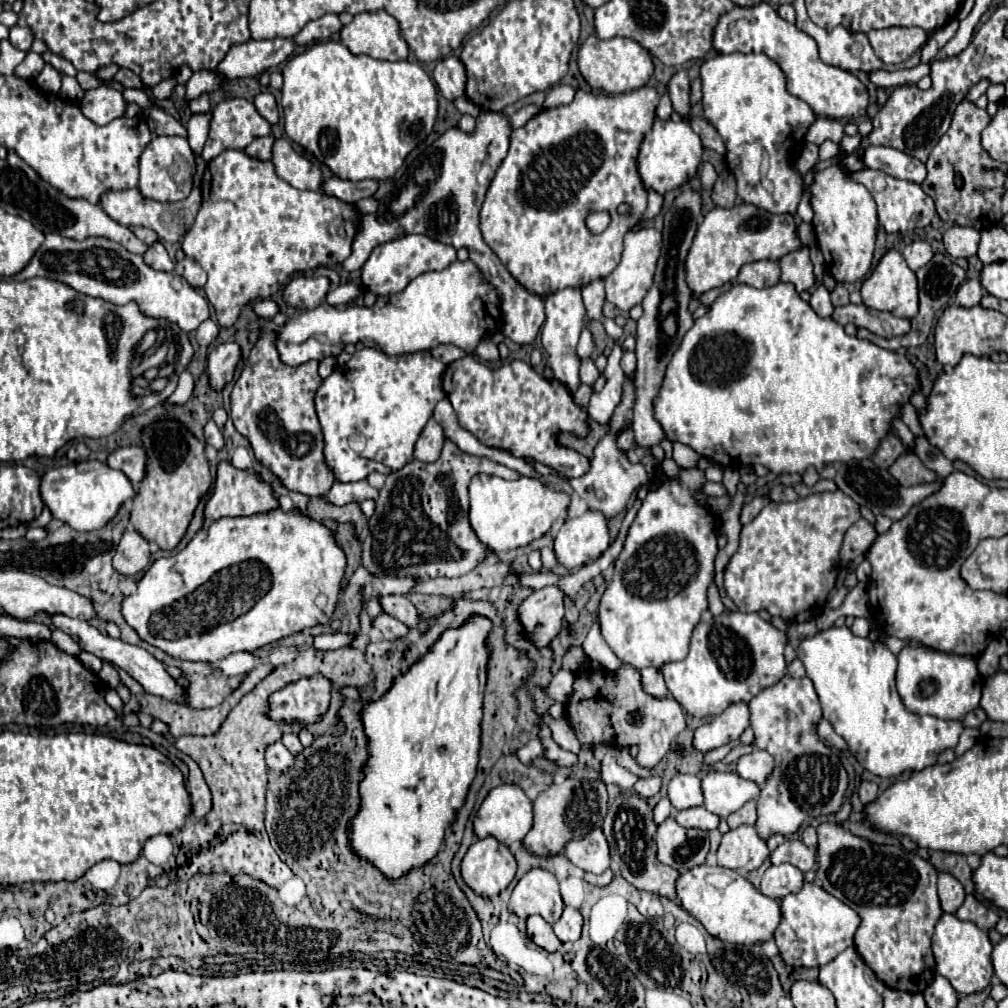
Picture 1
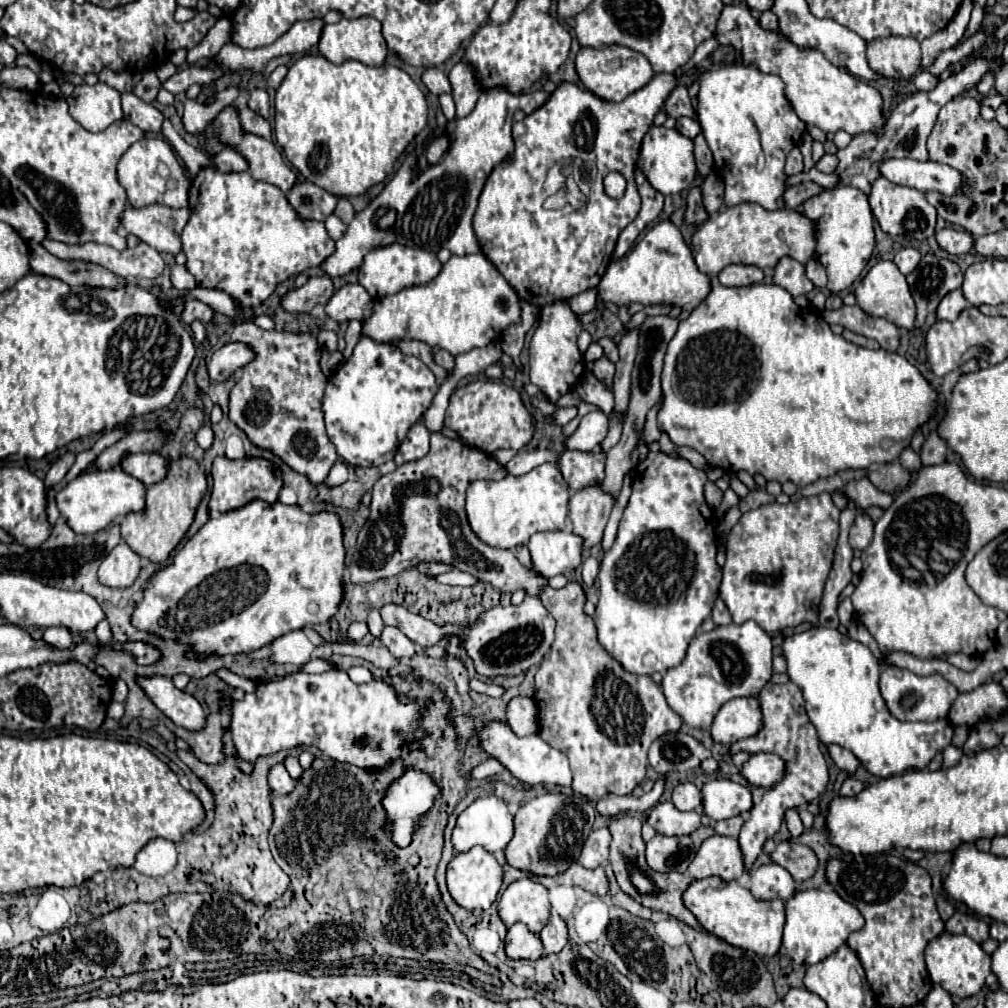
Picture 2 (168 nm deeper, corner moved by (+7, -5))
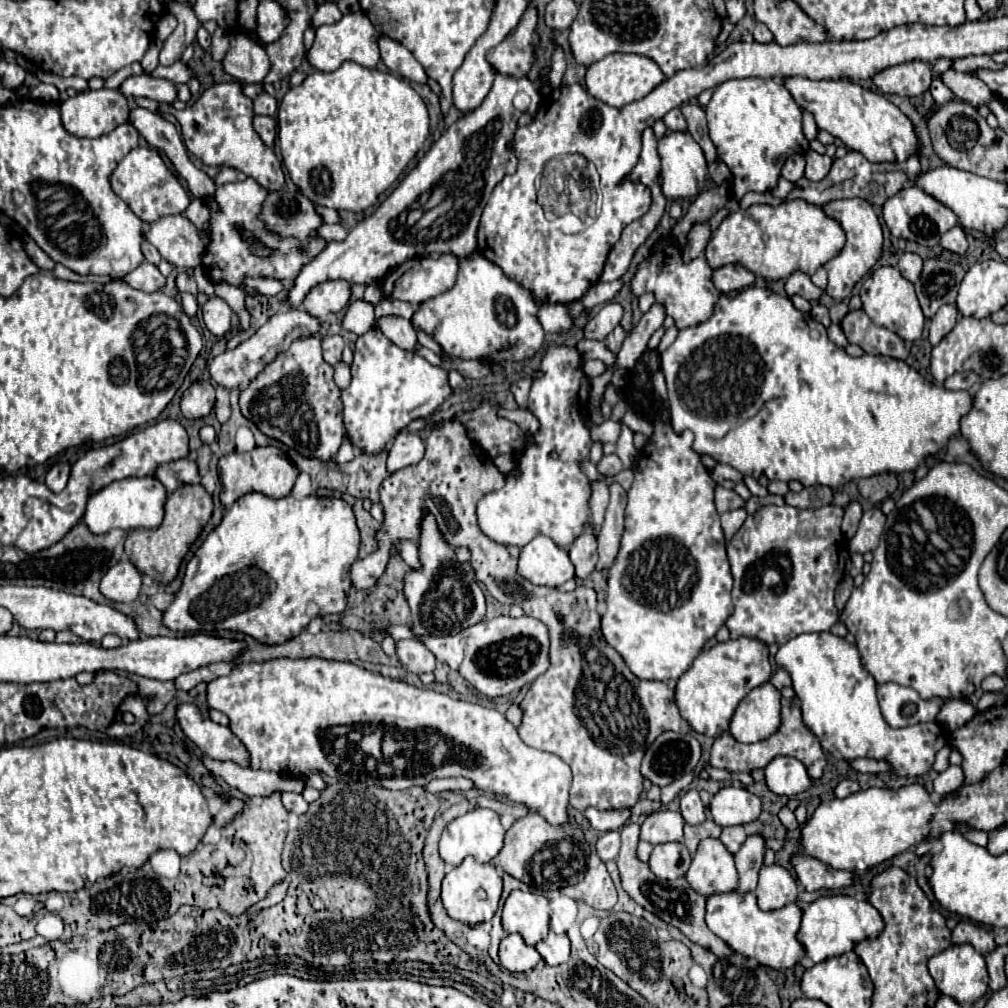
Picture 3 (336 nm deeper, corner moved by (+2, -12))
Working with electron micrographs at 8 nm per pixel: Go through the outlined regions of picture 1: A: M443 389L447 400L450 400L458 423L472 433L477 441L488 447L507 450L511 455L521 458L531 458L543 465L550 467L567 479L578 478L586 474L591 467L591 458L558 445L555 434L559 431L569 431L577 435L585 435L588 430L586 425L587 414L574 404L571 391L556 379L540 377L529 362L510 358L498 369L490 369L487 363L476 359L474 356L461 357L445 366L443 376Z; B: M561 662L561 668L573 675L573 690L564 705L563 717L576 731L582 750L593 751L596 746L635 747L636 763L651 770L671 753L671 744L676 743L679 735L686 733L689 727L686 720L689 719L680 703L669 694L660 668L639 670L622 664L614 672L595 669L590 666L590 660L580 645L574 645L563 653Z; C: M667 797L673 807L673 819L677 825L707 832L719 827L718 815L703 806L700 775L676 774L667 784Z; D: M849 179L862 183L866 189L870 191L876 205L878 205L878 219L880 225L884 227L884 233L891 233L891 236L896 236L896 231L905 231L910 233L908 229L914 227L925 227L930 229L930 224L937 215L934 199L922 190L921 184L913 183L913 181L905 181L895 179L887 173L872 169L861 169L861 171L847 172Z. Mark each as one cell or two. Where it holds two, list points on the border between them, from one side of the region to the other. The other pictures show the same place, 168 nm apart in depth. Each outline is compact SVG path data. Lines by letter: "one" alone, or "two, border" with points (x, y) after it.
A: one
B: two, border (640, 670), (641, 685), (649, 694), (658, 697), (668, 695)
C: two, border (702, 806), (690, 806), (674, 811)
D: one

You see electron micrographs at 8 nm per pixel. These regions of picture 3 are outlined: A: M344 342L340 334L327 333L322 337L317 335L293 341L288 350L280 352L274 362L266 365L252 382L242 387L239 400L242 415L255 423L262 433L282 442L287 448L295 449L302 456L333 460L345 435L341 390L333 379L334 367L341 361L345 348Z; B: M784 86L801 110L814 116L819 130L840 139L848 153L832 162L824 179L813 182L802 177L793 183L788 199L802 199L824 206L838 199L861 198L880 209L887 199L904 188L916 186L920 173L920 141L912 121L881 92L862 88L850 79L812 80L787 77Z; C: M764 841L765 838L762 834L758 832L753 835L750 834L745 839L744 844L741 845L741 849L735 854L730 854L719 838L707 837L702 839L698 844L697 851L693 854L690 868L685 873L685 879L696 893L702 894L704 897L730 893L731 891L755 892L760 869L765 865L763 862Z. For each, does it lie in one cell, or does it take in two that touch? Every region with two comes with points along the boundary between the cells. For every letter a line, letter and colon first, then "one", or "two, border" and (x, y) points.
A: two, border (321, 337), (320, 348), (322, 357), (333, 368)
B: two, border (849, 150), (853, 149), (859, 152), (871, 162), (901, 162), (912, 153), (918, 154)
C: two, border (733, 854), (737, 873), (737, 890)

